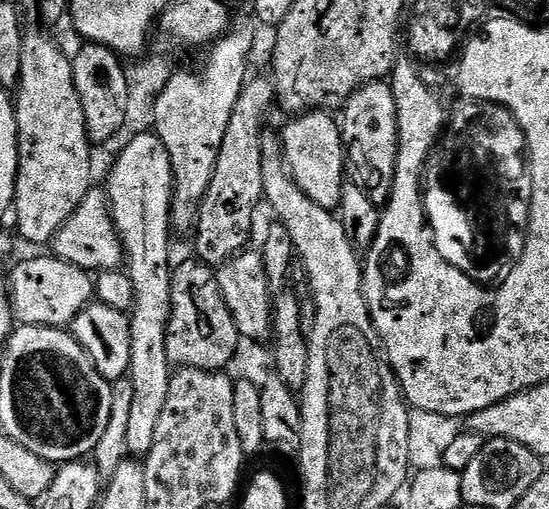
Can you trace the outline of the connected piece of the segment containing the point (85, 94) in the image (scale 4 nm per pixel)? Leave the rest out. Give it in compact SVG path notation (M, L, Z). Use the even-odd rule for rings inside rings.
M85 42L83 46L77 55L71 56L74 89L78 89L78 101L82 101L88 141L99 145L110 142L119 131L125 130L128 93L125 64L121 56L100 43Z

